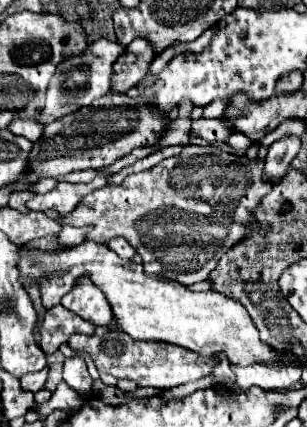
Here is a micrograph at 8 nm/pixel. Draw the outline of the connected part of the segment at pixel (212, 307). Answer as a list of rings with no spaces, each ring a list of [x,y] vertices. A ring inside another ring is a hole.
[[[84,241],[72,249],[54,251],[50,255],[26,255],[20,253],[20,281],[36,279],[42,289],[42,305],[52,309],[60,303],[64,293],[74,287],[76,279],[84,273],[90,273],[90,279],[104,291],[106,299],[112,305],[114,317],[124,333],[132,339],[140,341],[164,341],[172,345],[180,345],[192,349],[200,355],[214,355],[224,351],[230,363],[252,365],[252,363],[268,363],[280,365],[282,349],[268,347],[268,343],[260,341],[260,333],[252,323],[248,311],[236,303],[234,299],[220,295],[218,291],[192,291],[186,285],[180,285],[172,279],[164,279],[162,275],[146,275],[142,265],[132,259],[118,257],[106,245],[98,245],[92,241]],[[52,271],[66,271],[64,277],[56,277],[46,281],[44,275]]]

